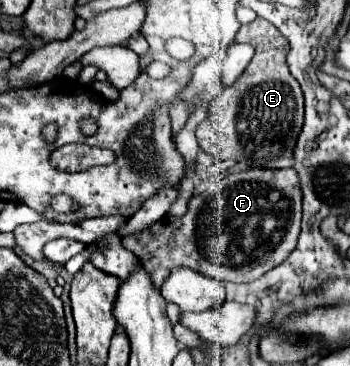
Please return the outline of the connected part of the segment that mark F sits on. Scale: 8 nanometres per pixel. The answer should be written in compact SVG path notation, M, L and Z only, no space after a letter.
M251 168L239 174L229 174L223 180L223 192L219 192L217 196L203 194L203 198L191 198L187 214L183 218L161 218L157 224L153 224L139 236L125 238L123 246L131 250L143 262L143 266L147 266L147 274L151 274L151 282L155 282L157 290L167 280L167 274L171 274L171 270L179 266L187 266L223 284L253 282L271 268L279 266L293 252L301 230L301 202L303 192L299 186L299 174L293 168Z

